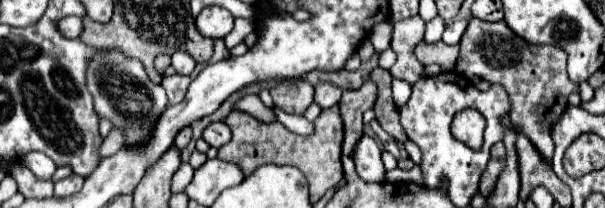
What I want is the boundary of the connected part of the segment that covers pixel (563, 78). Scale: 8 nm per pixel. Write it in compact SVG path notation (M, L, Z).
M470 19L462 39L456 71L464 77L478 75L490 83L500 83L510 97L510 119L522 135L530 137L532 145L542 155L544 163L552 163L552 125L568 109L570 93L578 93L578 85L568 79L568 57L554 45L530 45L514 35L504 21L486 23Z

